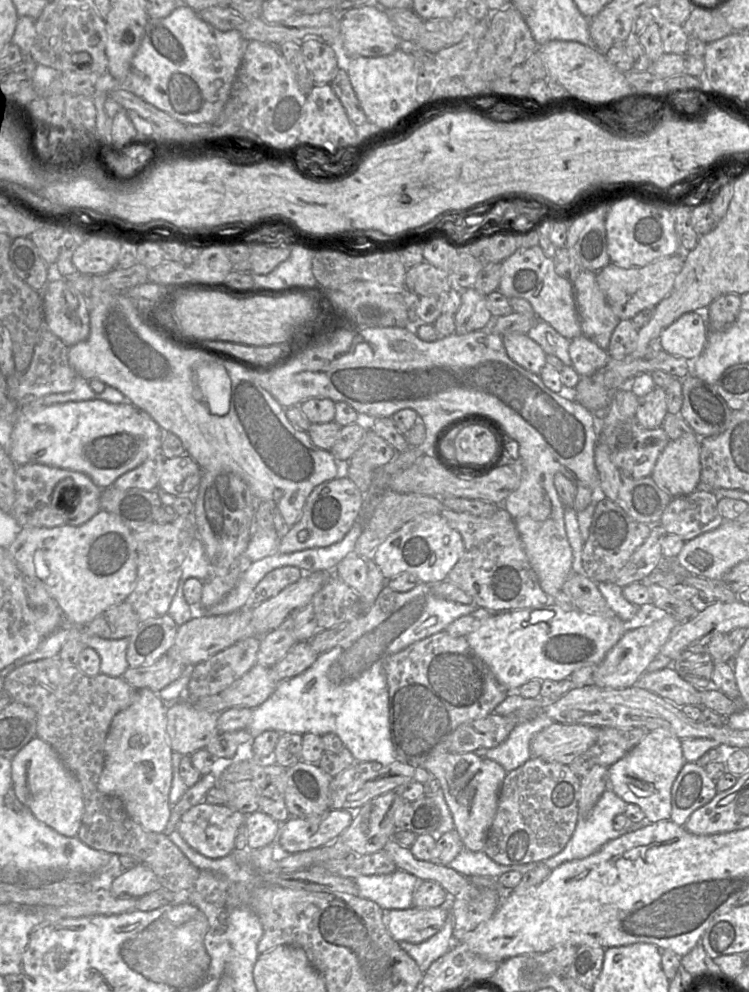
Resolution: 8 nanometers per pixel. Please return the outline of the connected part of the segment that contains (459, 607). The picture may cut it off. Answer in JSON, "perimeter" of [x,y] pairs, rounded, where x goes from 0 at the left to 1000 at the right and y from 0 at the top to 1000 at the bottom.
{"perimeter":[[[559,588],[543,597],[529,597],[515,591],[501,608],[489,613],[477,624],[477,633],[446,653],[426,659],[422,666],[405,678],[371,689],[364,700],[348,711],[336,716],[336,723],[327,735],[338,744],[356,736],[372,739],[418,739],[431,742],[447,739],[475,767],[521,770],[531,765],[522,746],[519,725],[519,698],[514,668],[517,664],[546,650],[594,636],[610,623],[633,617],[634,609],[615,609],[586,603],[575,596],[577,589]]]}

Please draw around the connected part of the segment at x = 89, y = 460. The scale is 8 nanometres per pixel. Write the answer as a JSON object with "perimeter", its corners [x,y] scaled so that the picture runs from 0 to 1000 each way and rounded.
{"perimeter":[[[123,402],[93,404],[52,411],[28,411],[20,424],[11,459],[21,470],[57,468],[115,478],[132,492],[144,492],[166,477],[214,457],[219,441],[215,430],[175,405],[159,407]]]}

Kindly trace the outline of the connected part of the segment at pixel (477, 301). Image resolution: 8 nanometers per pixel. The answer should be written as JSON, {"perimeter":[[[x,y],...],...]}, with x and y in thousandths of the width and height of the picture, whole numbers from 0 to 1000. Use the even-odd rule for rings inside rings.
{"perimeter":[[[632,289],[615,293],[615,307],[606,318],[609,337],[653,331],[658,319],[649,308],[649,298]]]}

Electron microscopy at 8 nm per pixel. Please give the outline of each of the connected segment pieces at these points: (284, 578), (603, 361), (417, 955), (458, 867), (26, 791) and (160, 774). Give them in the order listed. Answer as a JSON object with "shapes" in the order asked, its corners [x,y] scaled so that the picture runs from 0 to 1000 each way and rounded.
{"shapes":[[[[378,571],[355,579],[335,598],[334,610],[344,610],[368,600],[402,583],[402,575],[394,571]]],[[[776,337],[761,344],[764,369],[774,379],[789,379],[809,370],[814,363],[810,353]]],[[[599,920],[591,935],[575,946],[561,951],[533,950],[533,952],[566,981],[581,968],[605,954],[605,936],[606,924]]],[[[618,857],[597,872],[611,880],[619,882],[629,889],[629,883],[654,883],[665,885],[678,878],[690,878],[696,881],[713,876],[716,869],[704,871],[674,873],[658,868],[646,858]]],[[[47,743],[29,753],[15,765],[15,783],[21,803],[49,827],[85,843],[103,842],[111,822],[108,792],[67,750]]],[[[183,695],[179,707],[150,725],[140,745],[140,767],[130,795],[142,801],[158,803],[174,825],[192,837],[219,839],[228,820],[226,799],[230,791],[230,755],[222,740],[224,711],[200,695]]]]}

